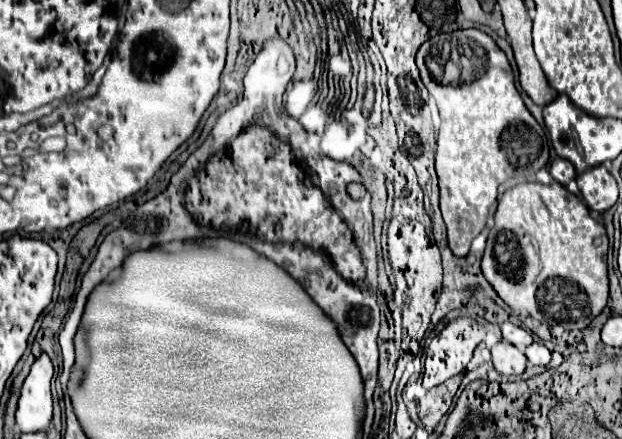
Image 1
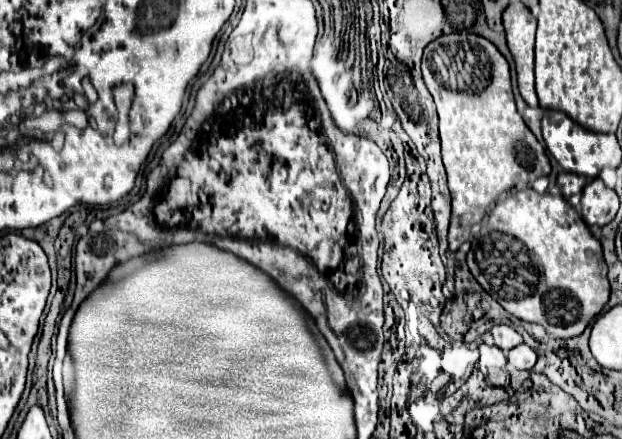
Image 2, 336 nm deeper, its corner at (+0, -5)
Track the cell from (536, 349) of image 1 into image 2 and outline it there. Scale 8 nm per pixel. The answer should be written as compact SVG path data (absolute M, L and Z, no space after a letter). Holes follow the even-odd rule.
M520 344L508 352L508 364L510 368L516 368L516 370L532 370L536 360L538 360L536 352L526 344Z

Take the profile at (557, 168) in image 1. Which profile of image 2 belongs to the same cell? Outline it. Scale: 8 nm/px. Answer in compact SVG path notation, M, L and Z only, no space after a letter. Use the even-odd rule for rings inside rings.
M560 172L558 174L558 186L560 186L560 190L562 190L562 194L564 194L566 200L572 194L582 192L584 184L586 184L586 178L580 176L580 174L572 174L572 172Z

